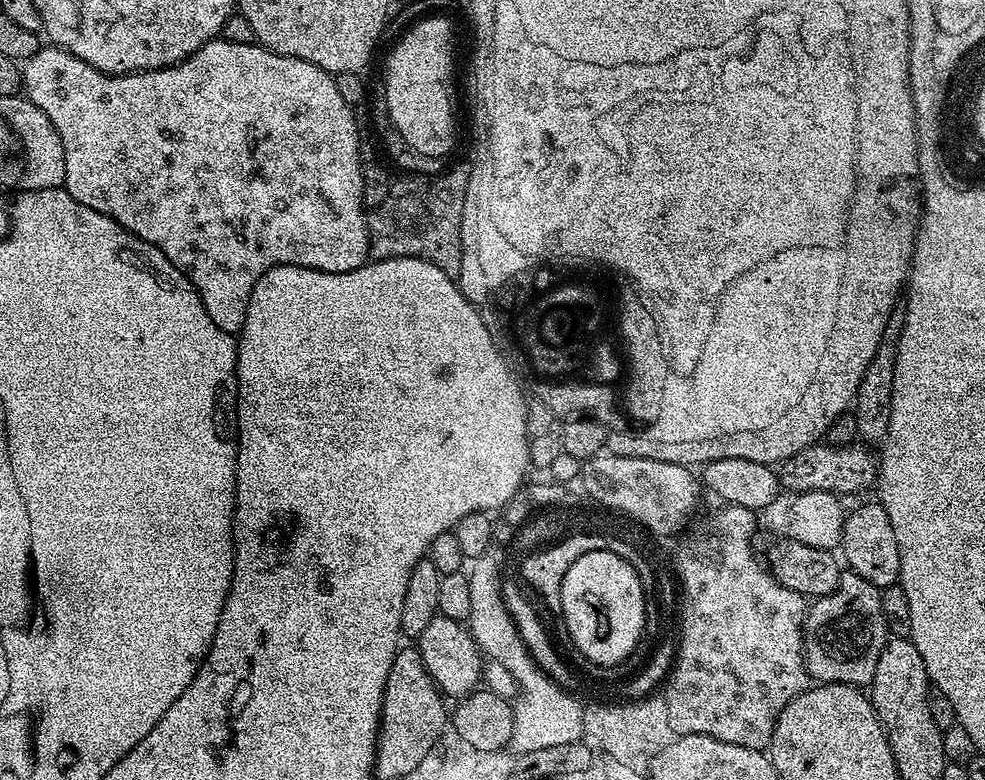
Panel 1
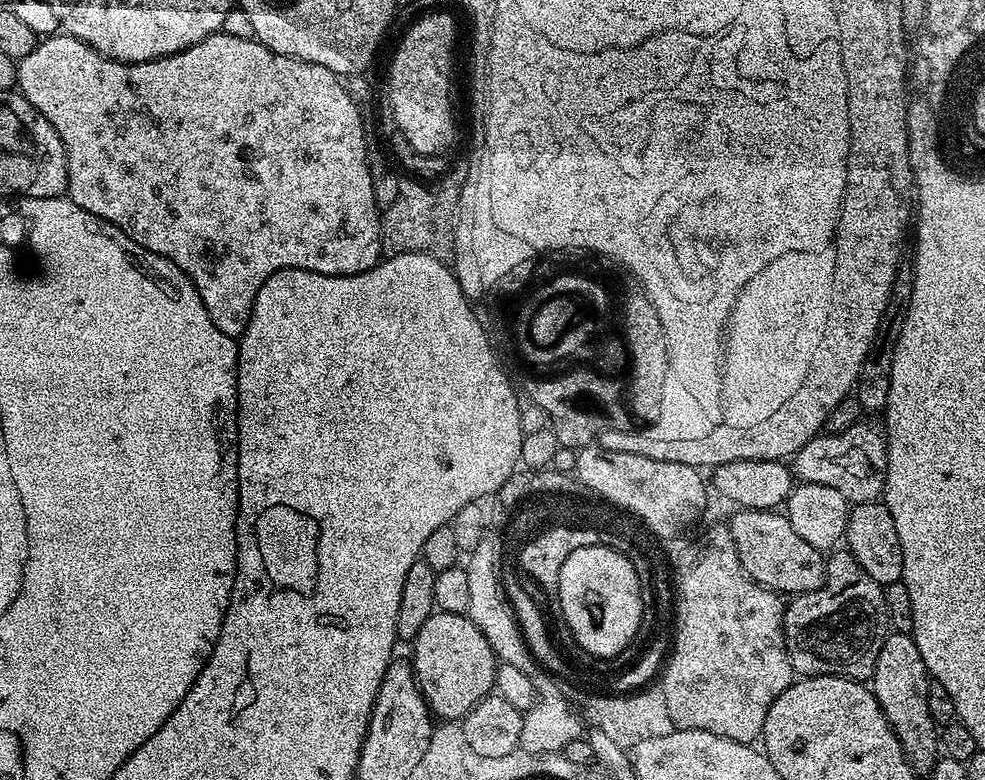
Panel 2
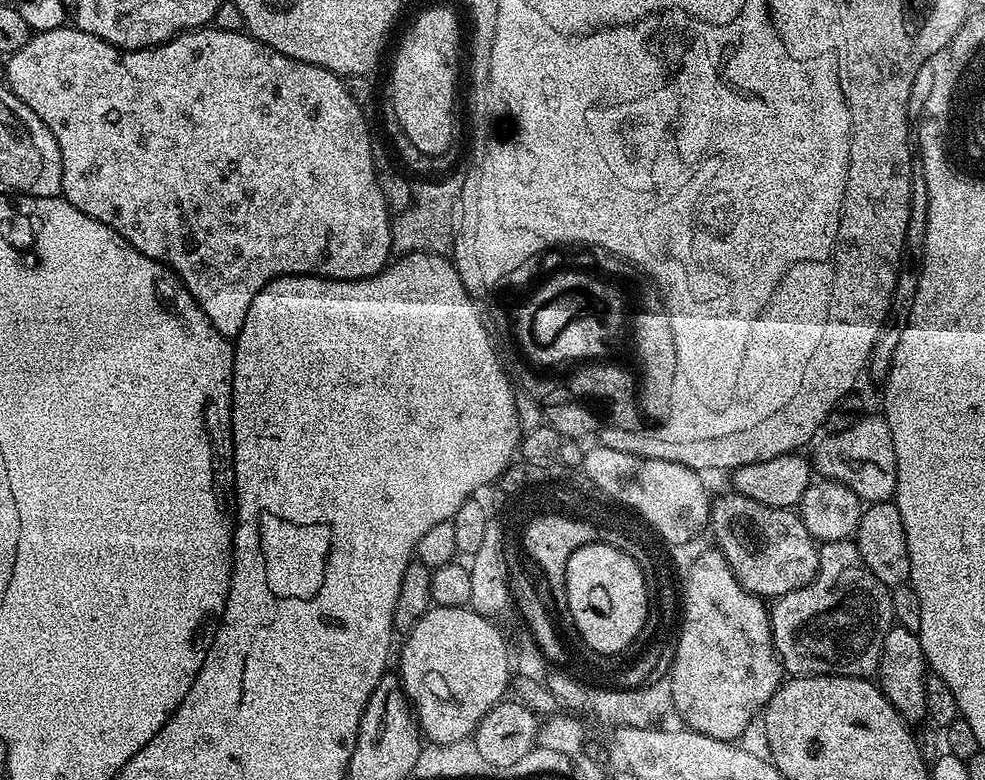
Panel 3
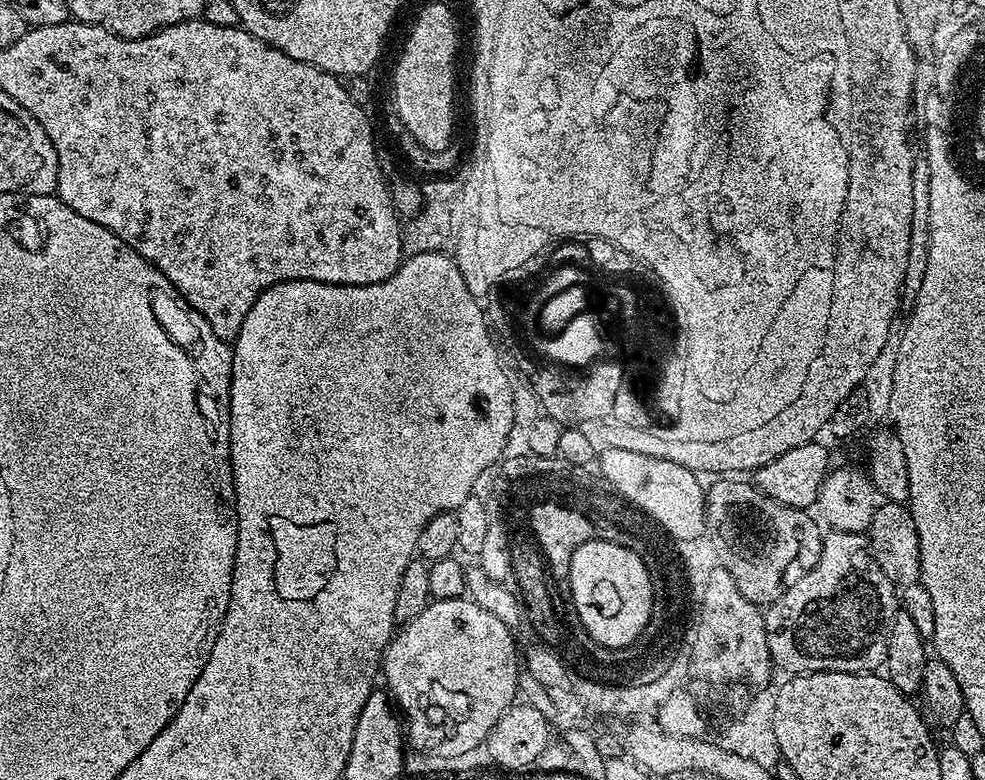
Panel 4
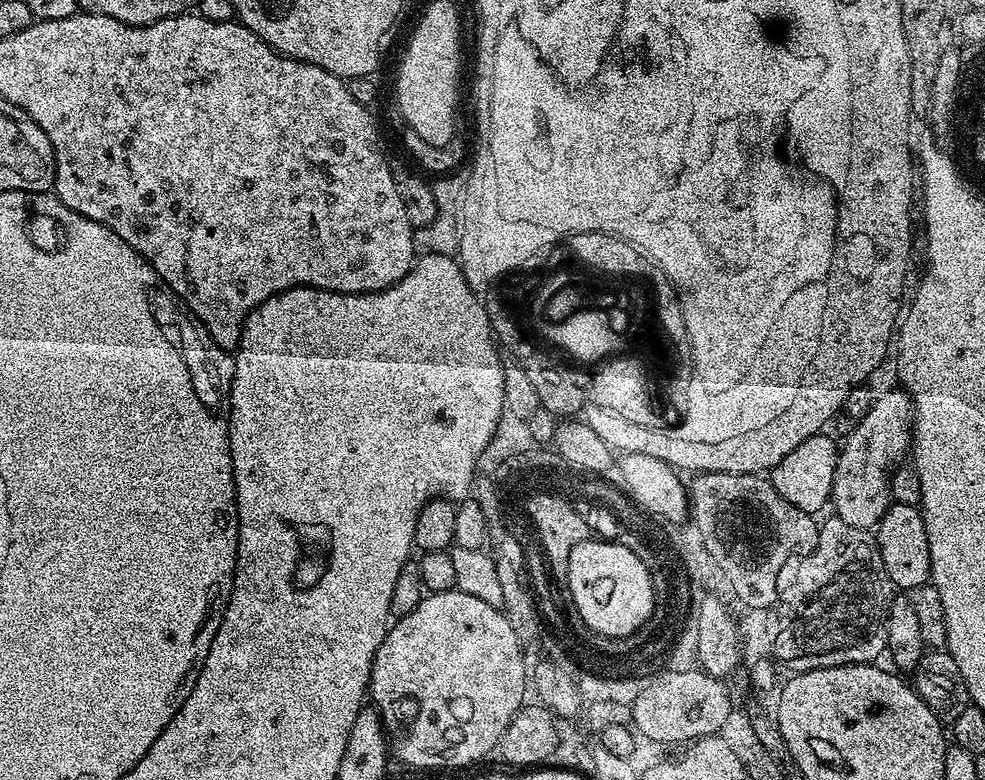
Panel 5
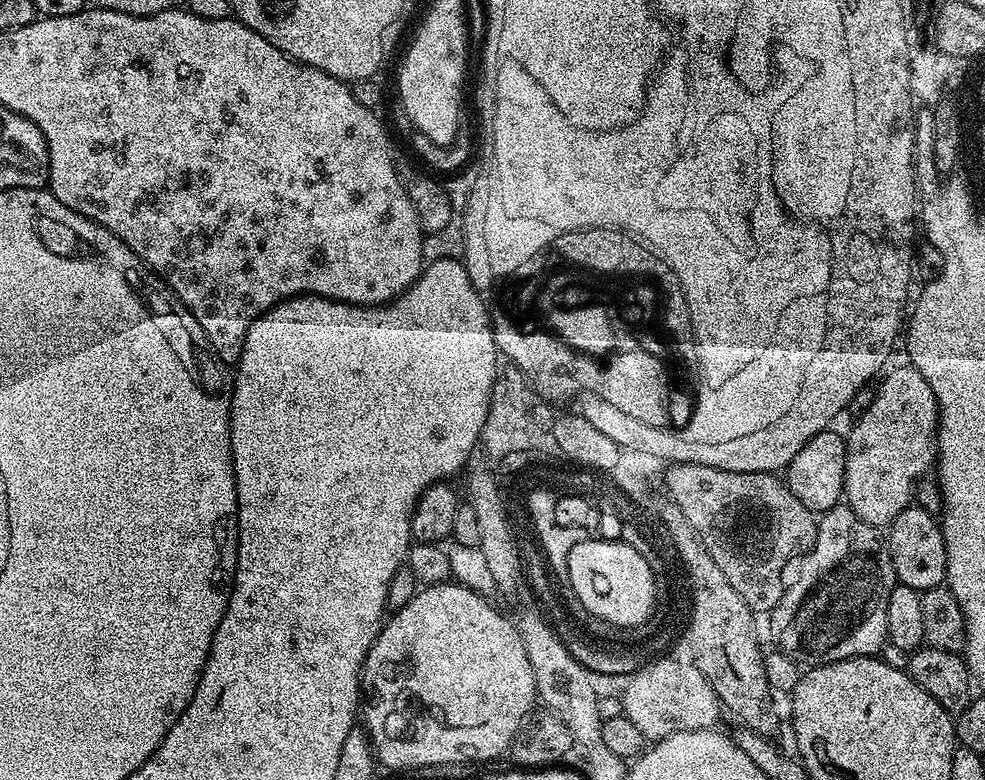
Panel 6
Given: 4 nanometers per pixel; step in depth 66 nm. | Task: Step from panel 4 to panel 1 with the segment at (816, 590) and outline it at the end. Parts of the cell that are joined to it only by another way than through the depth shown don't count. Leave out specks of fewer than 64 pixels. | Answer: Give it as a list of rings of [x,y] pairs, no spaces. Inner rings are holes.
[[[845,571],[841,575],[838,586],[830,594],[813,599],[804,618],[804,664],[808,667],[808,675],[813,681],[821,684],[855,684],[871,685],[874,670],[878,666],[878,658],[884,645],[890,639],[890,633],[880,601],[880,589],[857,572]]]

